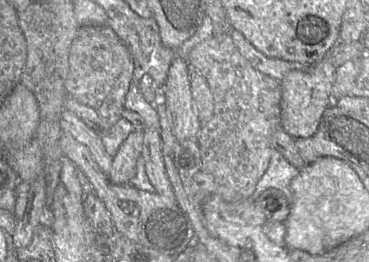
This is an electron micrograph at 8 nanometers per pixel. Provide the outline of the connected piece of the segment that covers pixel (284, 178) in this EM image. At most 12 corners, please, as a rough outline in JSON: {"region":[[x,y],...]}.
{"region":[[272,148],[269,166],[258,181],[251,200],[265,189],[283,193],[290,206],[290,184],[299,174]]}

